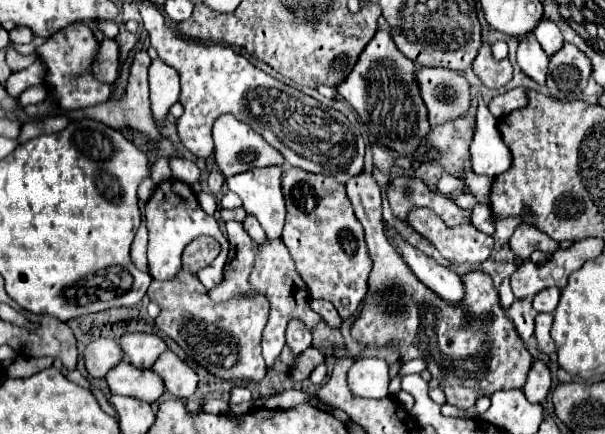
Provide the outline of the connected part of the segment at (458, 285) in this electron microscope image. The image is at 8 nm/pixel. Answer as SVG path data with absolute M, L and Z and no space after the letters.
M394 233L394 241L396 241L398 249L402 251L402 259L408 263L412 273L428 289L432 289L436 295L440 295L440 299L444 299L448 303L456 303L456 301L464 299L464 285L454 271L450 271L448 267L442 267L434 259L422 255L420 251L416 251L408 243L404 243L396 233Z

